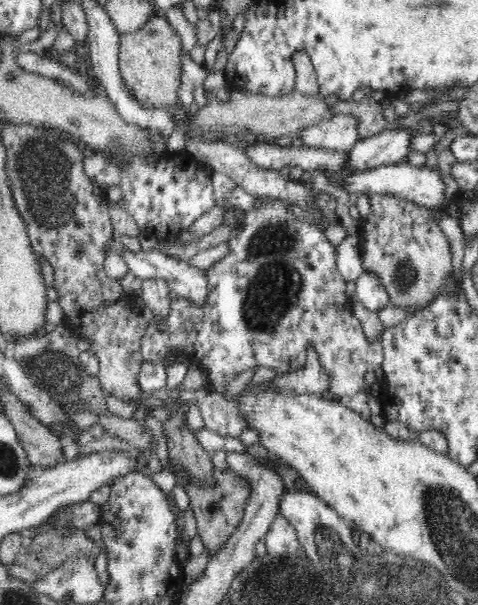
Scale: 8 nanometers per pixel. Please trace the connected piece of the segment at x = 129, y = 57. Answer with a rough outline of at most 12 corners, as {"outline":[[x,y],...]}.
{"outline":[[153,16],[119,34],[119,71],[132,95],[174,109],[180,36]]}

